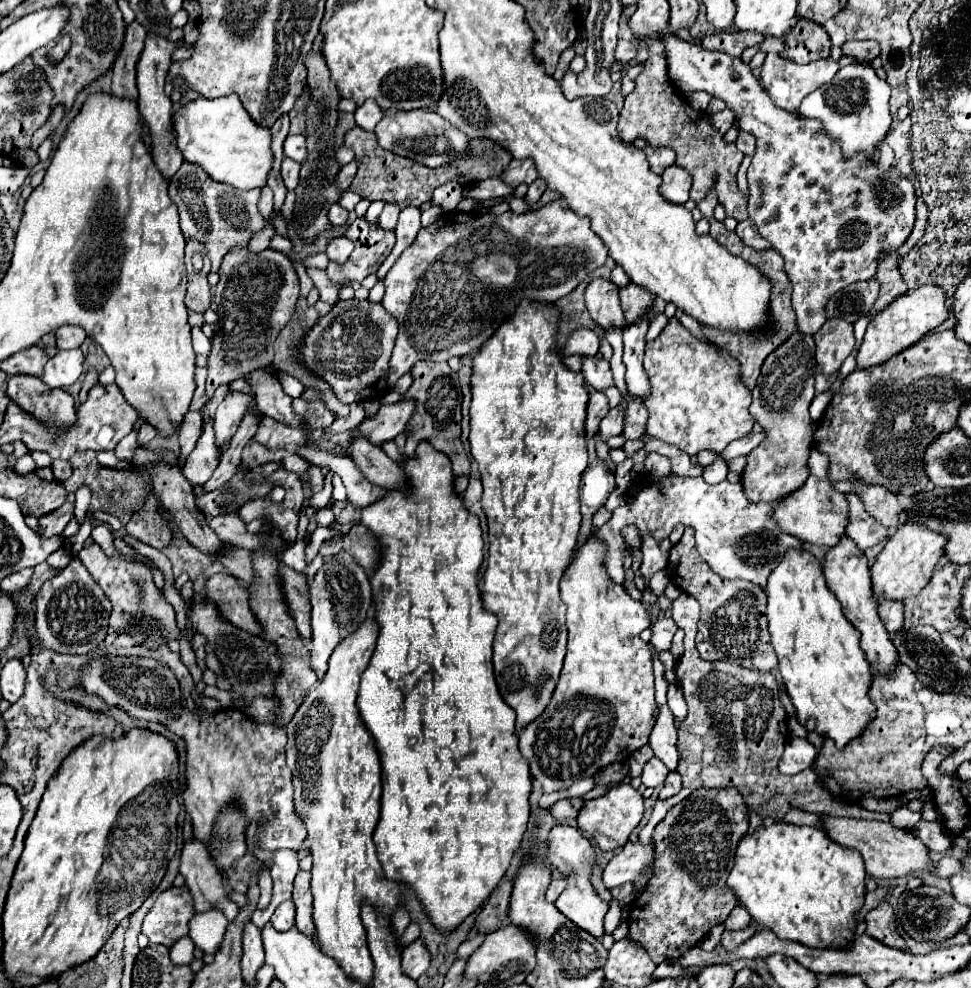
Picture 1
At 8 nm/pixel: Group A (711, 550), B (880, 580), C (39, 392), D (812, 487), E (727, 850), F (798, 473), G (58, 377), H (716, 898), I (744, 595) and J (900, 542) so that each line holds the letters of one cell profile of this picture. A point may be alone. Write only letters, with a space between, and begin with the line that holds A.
A
B J
C
D
E H
F
G
I

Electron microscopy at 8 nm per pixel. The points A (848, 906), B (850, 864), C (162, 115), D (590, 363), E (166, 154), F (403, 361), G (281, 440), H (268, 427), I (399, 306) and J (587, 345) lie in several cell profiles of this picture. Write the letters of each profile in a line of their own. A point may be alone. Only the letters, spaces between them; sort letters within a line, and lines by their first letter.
A B
C E
D
F I
G H
J

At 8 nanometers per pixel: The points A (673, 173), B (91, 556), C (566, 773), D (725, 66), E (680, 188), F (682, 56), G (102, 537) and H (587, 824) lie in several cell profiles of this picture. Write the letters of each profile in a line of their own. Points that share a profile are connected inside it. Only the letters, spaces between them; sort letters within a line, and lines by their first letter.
A E
B
C
D F
G
H

